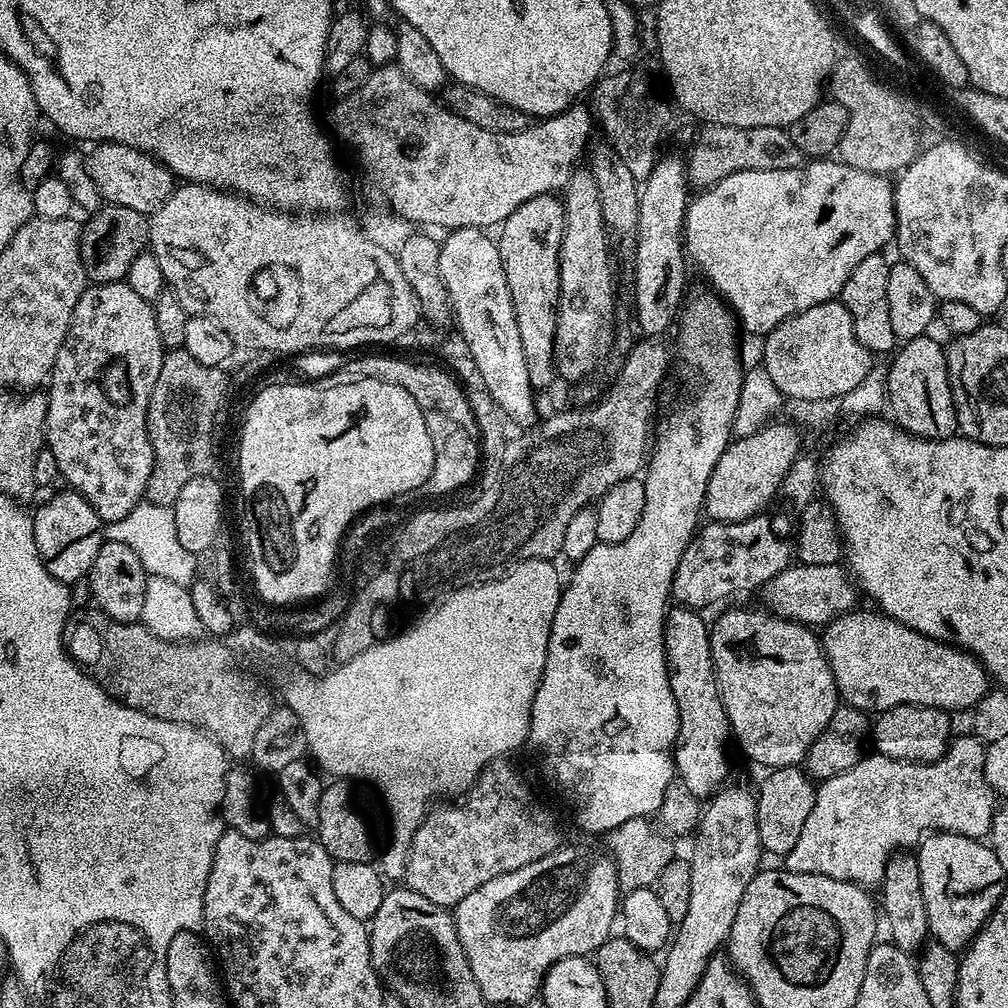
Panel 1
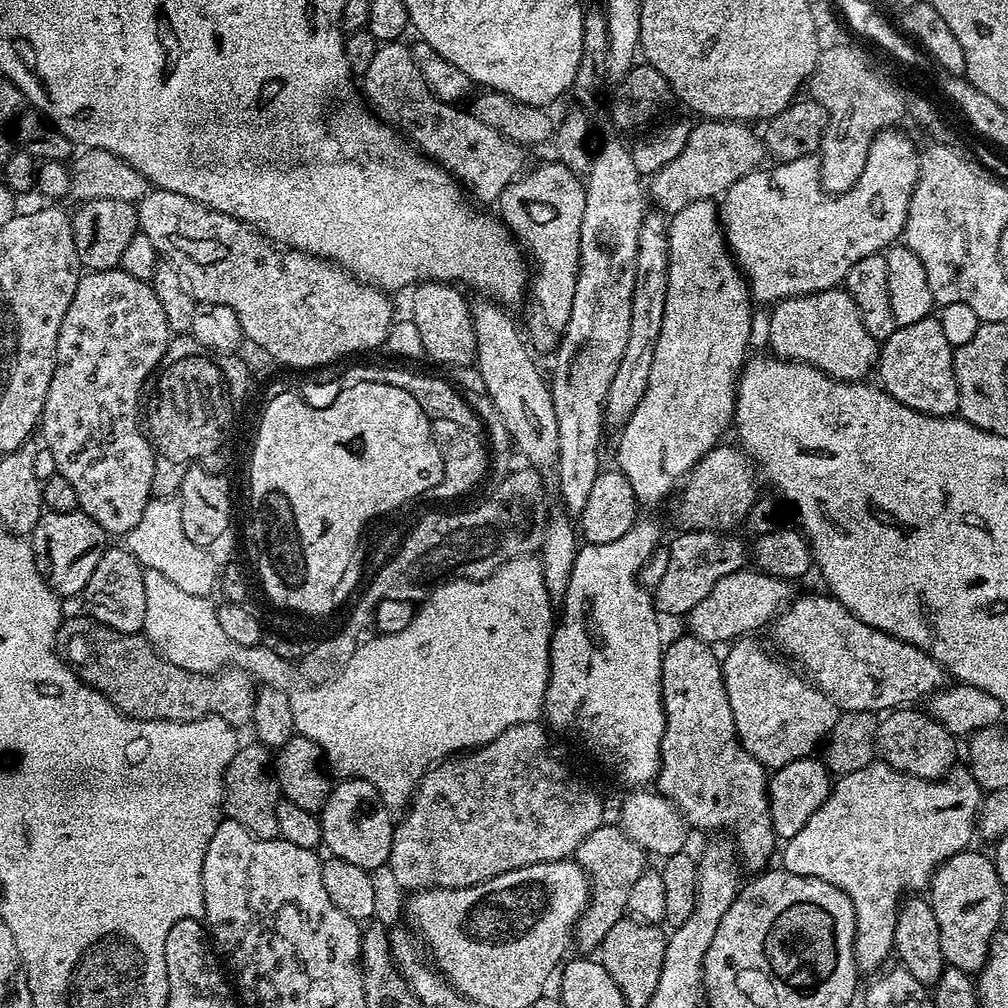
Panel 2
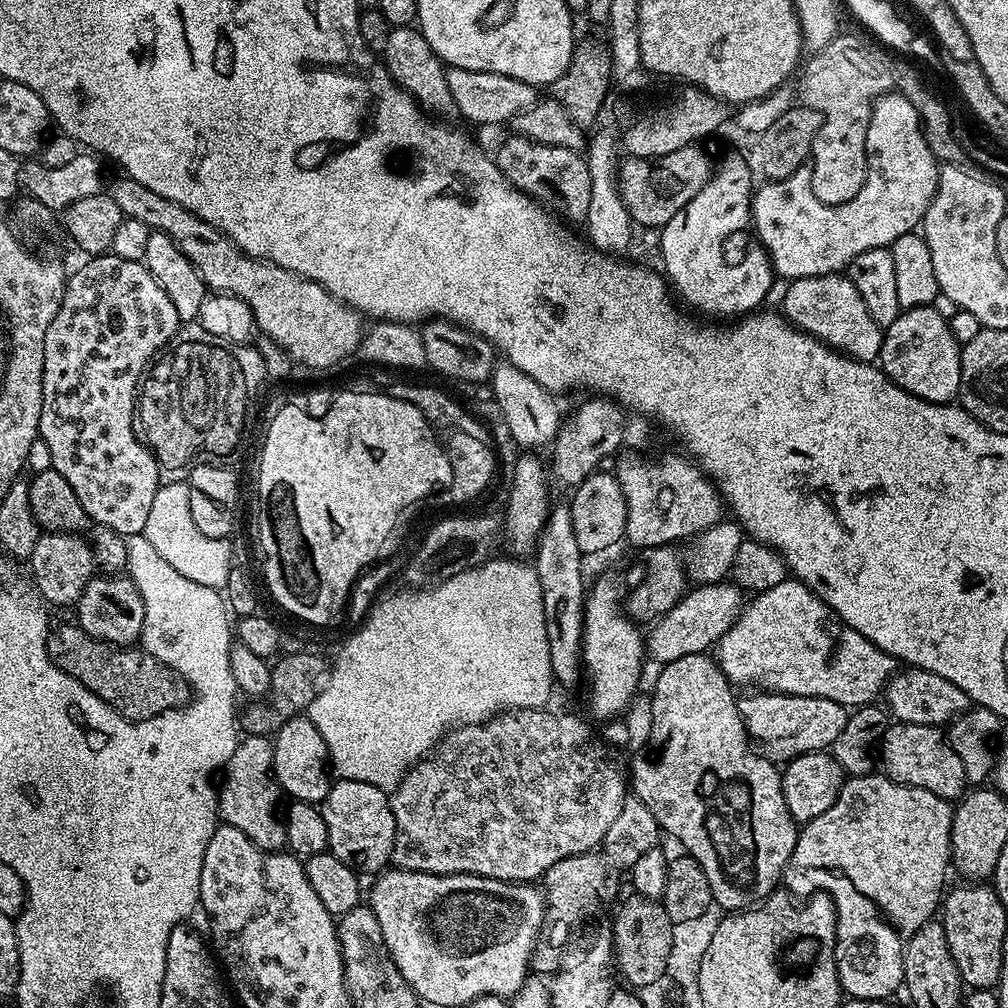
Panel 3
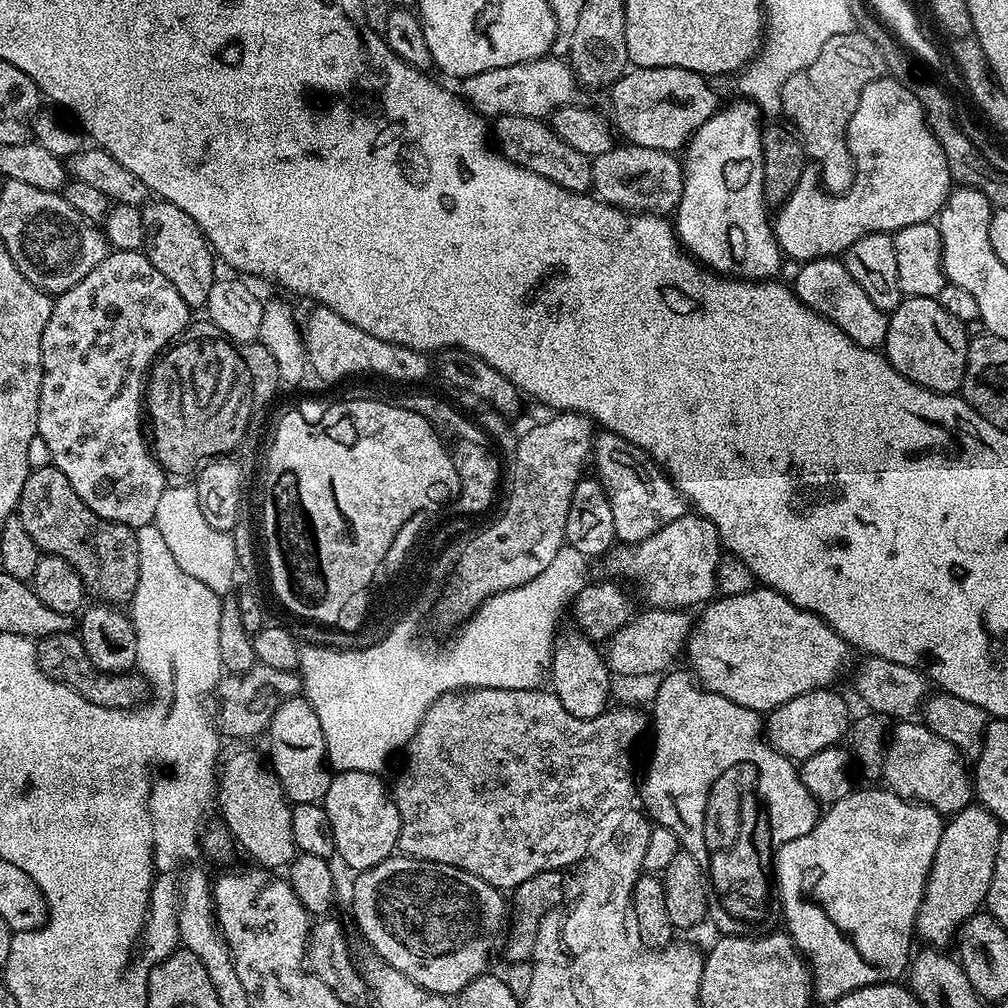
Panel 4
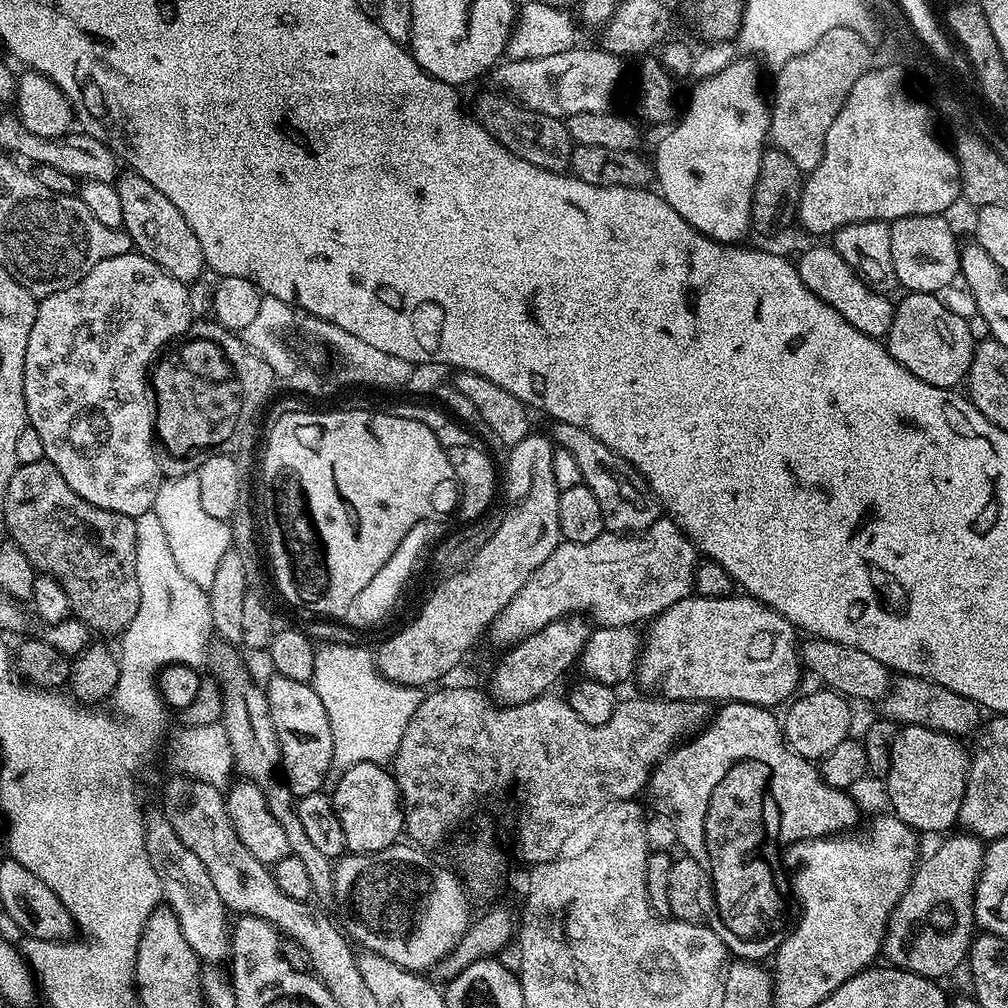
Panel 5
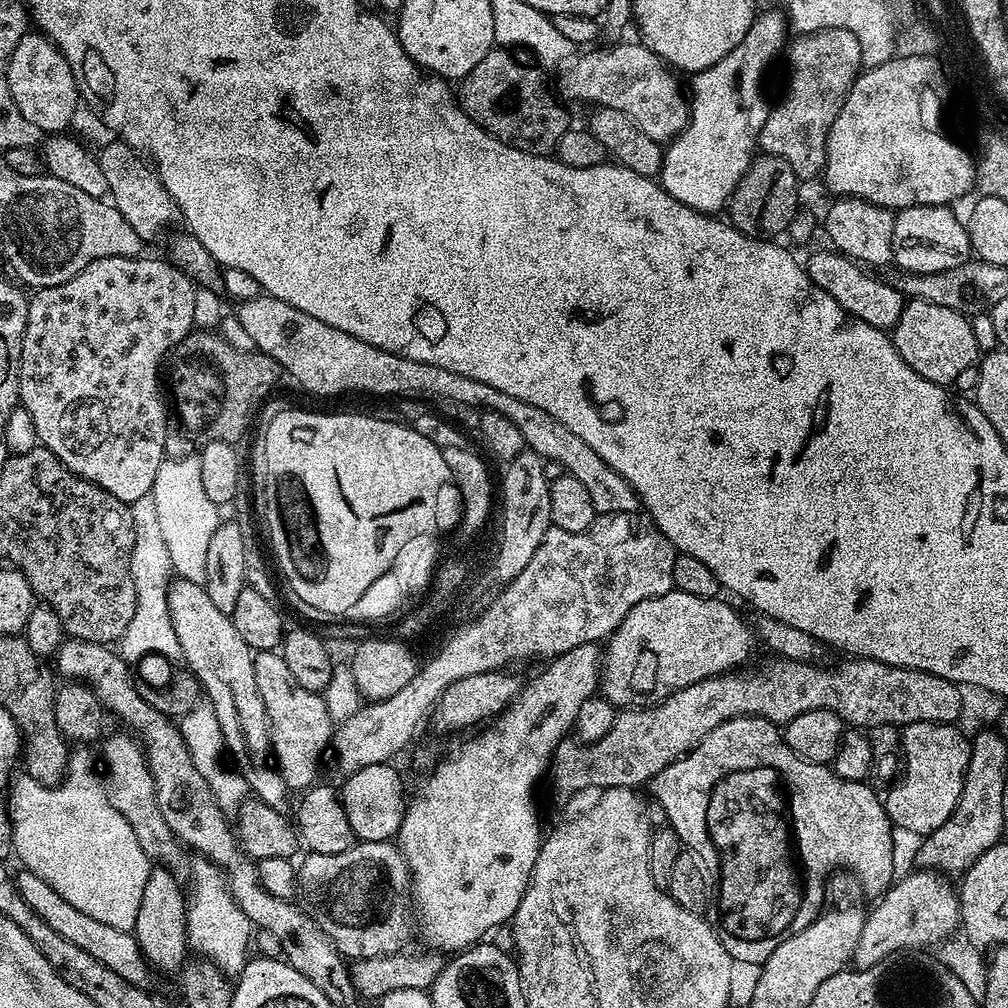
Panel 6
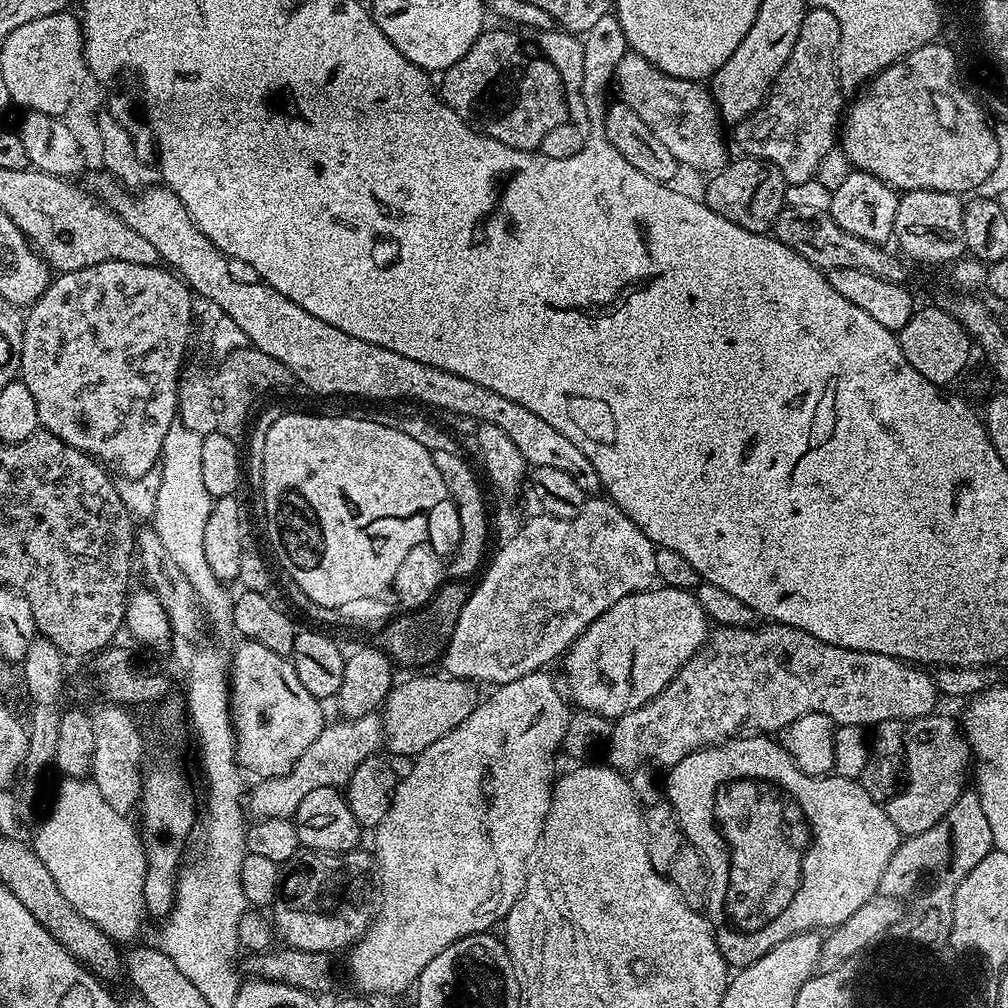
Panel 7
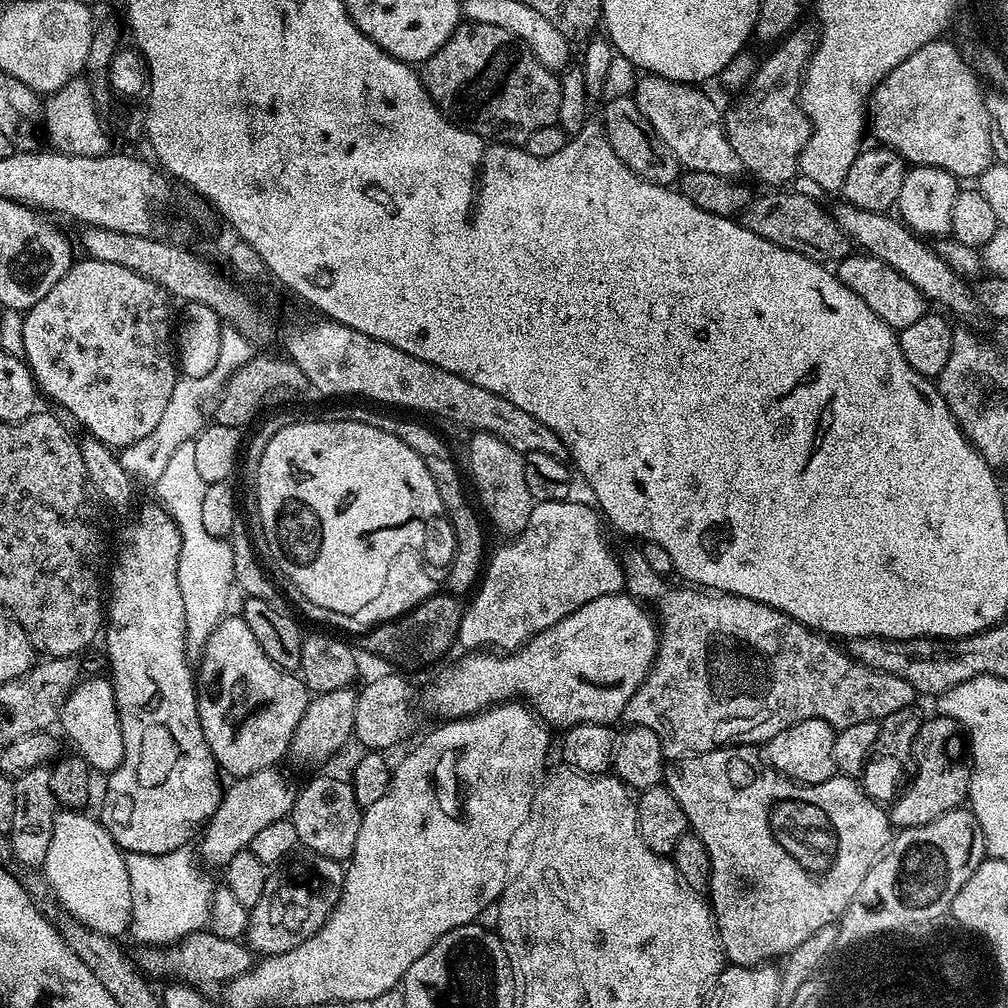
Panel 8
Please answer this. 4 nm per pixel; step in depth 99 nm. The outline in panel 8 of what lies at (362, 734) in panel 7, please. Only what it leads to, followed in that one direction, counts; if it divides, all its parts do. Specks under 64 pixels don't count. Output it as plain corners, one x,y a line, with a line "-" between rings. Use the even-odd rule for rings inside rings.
273,766
263,768
261,772
255,772
249,776
241,776
231,781
232,785
223,789
218,810
208,821
203,829
204,841
200,844
200,852
212,864
223,866
234,858
234,854
245,851
251,845
254,834
259,834
265,826
270,826
270,822
278,822
285,819
291,813
292,804
296,801
297,789
288,785
286,777
280,773
279,767

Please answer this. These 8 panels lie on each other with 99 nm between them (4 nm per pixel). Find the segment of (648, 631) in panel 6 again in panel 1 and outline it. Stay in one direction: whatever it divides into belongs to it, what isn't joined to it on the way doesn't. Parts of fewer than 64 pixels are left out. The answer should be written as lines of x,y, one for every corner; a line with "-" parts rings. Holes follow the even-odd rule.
853,610
846,612
844,615
838,616
828,624
823,625
822,628
824,657
828,659
828,665
834,674
834,682
836,683
836,690
840,694
840,699
847,707
860,708
866,714
879,714
890,710
894,706
917,704
918,706
926,706
927,708
941,708
943,712
957,714
956,712
962,711
963,708
966,708
966,710
975,708
979,701
989,692
990,677
988,673
984,671
984,667
980,665
979,660
977,660
975,656
971,656
969,652
964,651
963,648
957,648
951,644
943,644
942,641
930,638
926,634
918,634
918,630
914,630
894,618
885,616
884,613
879,610
872,610
873,612
860,611
861,610

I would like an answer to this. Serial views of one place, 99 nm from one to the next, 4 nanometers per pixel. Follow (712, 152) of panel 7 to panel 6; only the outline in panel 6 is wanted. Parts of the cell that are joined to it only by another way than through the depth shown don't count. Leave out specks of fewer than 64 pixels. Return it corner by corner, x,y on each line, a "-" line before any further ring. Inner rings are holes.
624,42
613,43
616,44
613,48
604,48
601,52
588,50
585,51
588,52
585,56
577,55
563,69
565,72
560,76
559,99
564,102
585,100
586,103
592,104
591,106
622,110
622,114
629,116
634,122
634,126
638,126
638,130
642,130
642,134
650,134
650,138
661,142
671,142
688,125
690,119
690,100
685,89
683,92
679,82
672,77
674,75
673,69
665,64
658,54
649,50
643,42
620,43

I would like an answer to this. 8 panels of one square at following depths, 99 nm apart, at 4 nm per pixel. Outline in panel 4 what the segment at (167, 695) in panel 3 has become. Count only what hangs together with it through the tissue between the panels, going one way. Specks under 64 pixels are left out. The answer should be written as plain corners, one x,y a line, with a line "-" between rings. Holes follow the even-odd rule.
76,632
43,636
38,642
38,659
40,669
51,680
70,686
75,692
82,694
86,702
94,702
103,708
138,708
149,699
148,684
139,671
103,672
98,670
94,662
86,658
86,650

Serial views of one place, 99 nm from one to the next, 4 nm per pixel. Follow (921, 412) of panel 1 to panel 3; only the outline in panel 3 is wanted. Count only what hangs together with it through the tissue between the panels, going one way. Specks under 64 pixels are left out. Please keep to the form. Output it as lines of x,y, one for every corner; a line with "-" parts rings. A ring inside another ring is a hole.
939,307
905,308
889,328
884,329
884,341
878,357
879,367
902,390
935,404
950,404
960,394
960,350
961,344
950,334
948,316
939,312

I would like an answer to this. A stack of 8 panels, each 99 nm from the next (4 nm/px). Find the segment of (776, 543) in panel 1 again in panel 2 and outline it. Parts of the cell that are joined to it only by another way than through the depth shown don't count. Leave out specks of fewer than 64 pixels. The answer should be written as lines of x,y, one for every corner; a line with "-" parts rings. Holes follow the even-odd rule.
684,530
672,540
672,549
668,552
668,561
664,564
664,573
660,576
656,588
652,592
652,603
656,606
656,611
661,617
680,616
687,617
690,610
694,610
694,606
698,606
698,602
702,602
702,598
706,598
706,594
710,594
710,590
714,590
714,586
718,586
718,578
726,578
726,574
734,574
741,571
746,564
746,544
743,544
738,537
732,536
736,534
725,534
723,532
694,532

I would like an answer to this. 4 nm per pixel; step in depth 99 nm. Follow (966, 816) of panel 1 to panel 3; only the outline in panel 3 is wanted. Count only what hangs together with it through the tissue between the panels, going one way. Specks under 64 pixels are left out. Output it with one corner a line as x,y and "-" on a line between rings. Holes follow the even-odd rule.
883,774
870,776
848,776
845,779
840,797
826,810
826,814
818,814
809,824
799,829
796,845
788,859
788,865
784,868
782,884
793,897
807,898
813,894
823,894
830,897
836,907
836,965
838,966
838,978
840,987
849,997
858,1000
888,1000
897,991
901,991
904,982
904,947
908,945
908,939
927,920
937,915
942,904
942,893
945,891
944,879
950,873
950,861
952,858
952,843
950,842
950,830
952,829
952,814
954,808
951,803
938,794
930,794
930,790
922,790
918,786
906,786
899,784

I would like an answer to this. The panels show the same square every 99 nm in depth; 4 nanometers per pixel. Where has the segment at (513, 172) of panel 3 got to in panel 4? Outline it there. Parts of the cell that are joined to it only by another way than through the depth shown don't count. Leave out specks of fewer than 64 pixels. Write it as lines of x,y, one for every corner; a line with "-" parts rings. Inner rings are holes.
497,116
494,120
494,140
498,151
507,160
534,174
542,174
542,178
554,182
559,188
587,193
592,187
592,162
589,156
578,154
574,146
566,146
566,142
562,142
562,138
558,138
552,129
551,123
543,119
534,116

